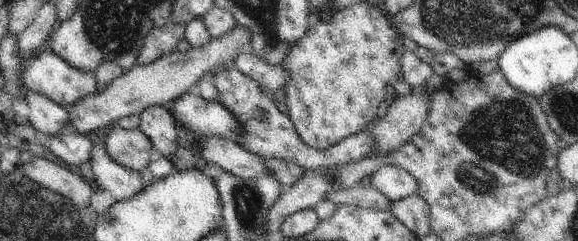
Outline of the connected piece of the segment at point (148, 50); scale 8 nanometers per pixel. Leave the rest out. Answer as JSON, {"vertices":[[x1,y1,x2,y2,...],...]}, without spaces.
{"vertices":[[170,22,165,26,155,27,145,37,145,42,139,56,137,65,151,64,159,58,163,58,178,48,179,42,184,39,187,23]]}

